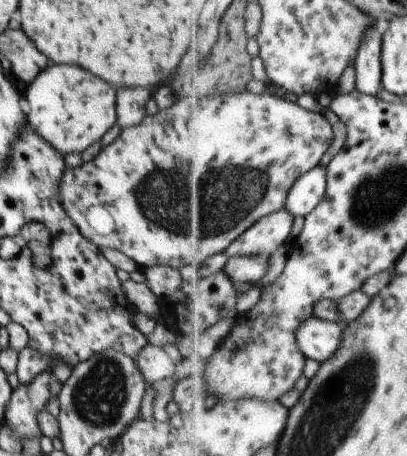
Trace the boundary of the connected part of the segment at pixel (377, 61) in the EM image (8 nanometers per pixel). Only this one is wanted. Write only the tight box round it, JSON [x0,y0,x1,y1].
[356,21,385,96]

